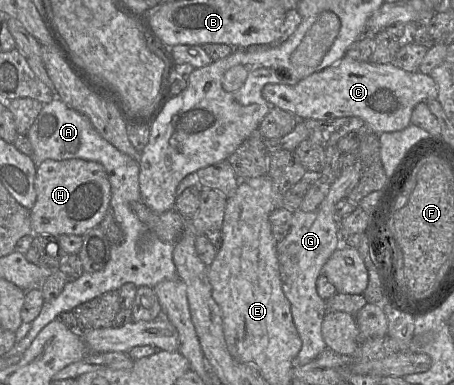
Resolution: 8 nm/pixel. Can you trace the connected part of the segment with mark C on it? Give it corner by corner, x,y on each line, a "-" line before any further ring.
344,56
337,63
305,77
295,85
268,83
262,89
262,96
272,105
294,114
299,120
332,120
355,116
364,121
367,130
380,134
400,131
409,126
414,107
420,102
437,99
438,87
429,74
408,72
393,63
375,64

